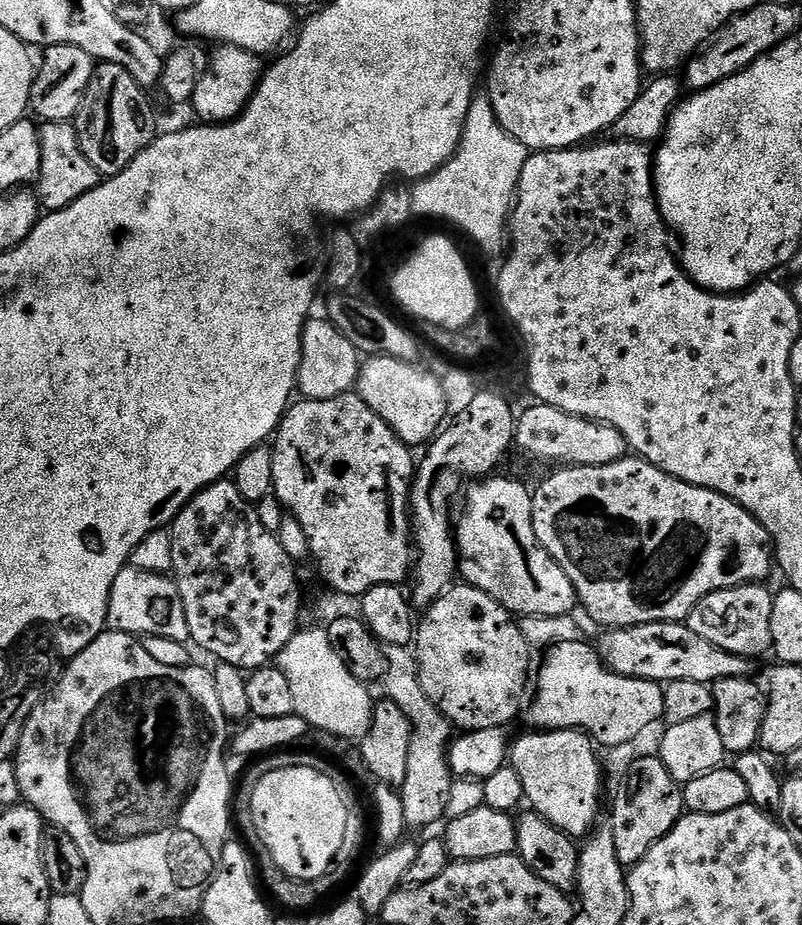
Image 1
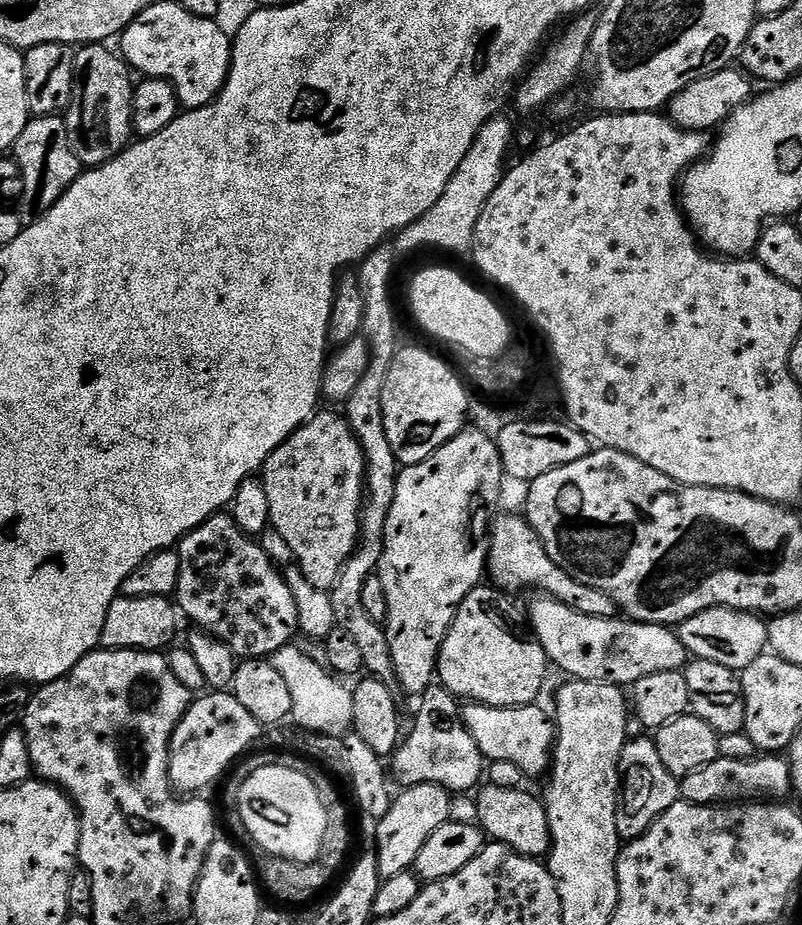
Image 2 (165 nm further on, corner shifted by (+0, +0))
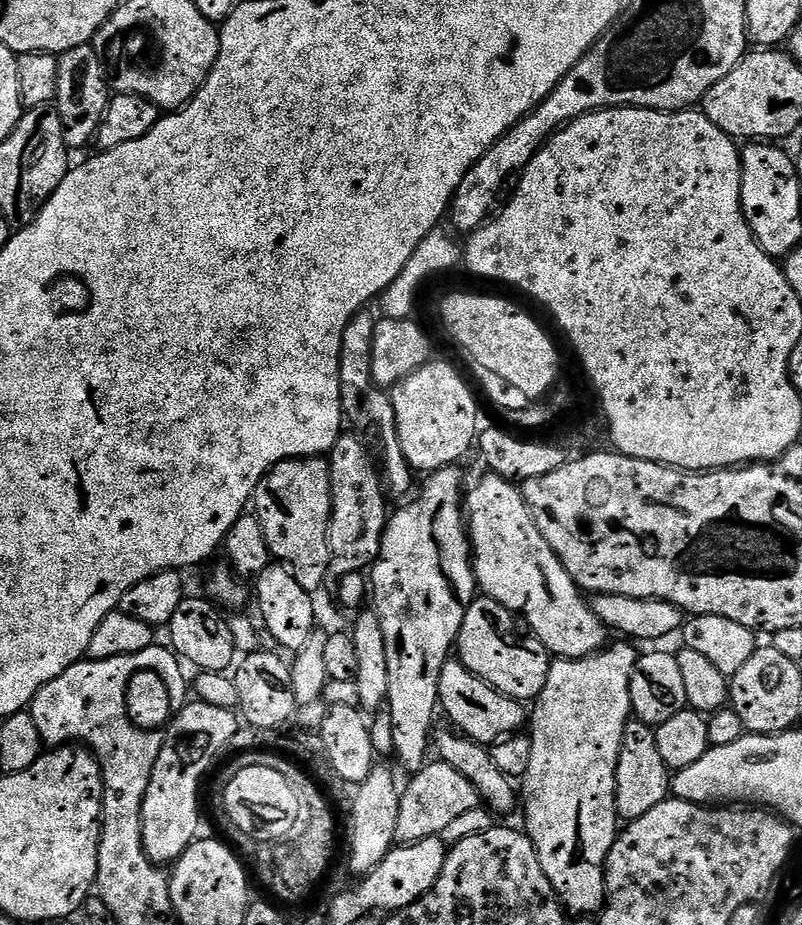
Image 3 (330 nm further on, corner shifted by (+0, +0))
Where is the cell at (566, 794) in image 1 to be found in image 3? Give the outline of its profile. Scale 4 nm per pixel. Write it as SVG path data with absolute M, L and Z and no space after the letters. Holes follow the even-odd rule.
M456 658L449 659L448 664L442 666L439 707L443 715L444 712L448 715L447 723L457 733L485 746L491 746L501 738L519 733L523 729L520 727L523 724L525 727L526 724L526 708L521 701L502 694L482 678L470 674L470 670L466 670L466 666Z

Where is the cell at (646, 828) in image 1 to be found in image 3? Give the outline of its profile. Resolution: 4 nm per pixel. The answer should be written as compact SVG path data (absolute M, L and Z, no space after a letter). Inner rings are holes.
M629 719L620 743L620 757L616 771L616 815L627 822L642 818L670 796L670 770L658 754L656 729L641 720Z

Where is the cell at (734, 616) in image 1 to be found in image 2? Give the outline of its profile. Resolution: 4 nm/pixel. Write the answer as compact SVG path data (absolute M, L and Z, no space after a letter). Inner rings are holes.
M711 608L694 614L694 618L679 625L678 635L689 657L718 662L718 666L733 670L748 668L768 648L767 623L757 613L739 612L737 608Z

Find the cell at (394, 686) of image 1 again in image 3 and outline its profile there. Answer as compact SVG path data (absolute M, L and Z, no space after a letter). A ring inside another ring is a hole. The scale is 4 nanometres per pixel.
M351 430L341 431L334 442L328 460L328 473L332 487L332 513L328 527L328 576L339 578L371 569L380 557L384 528L390 515L389 497L386 495L382 469L369 441Z

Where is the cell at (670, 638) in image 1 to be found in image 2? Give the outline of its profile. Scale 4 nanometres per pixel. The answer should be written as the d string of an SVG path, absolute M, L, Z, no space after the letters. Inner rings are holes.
M536 598L536 601L528 608L528 616L532 619L530 623L531 631L534 633L534 638L542 646L542 650L546 650L549 661L553 665L556 664L565 672L565 677L574 680L585 680L586 682L598 682L599 684L618 684L621 686L634 686L642 678L646 678L646 674L662 674L663 672L678 672L681 671L689 663L690 657L686 649L682 646L679 635L671 627L663 624L643 624L637 620L629 620L627 618L613 618L607 620L606 618L594 618L586 614L578 614L578 610L574 610L570 606L566 606L562 602L553 600L551 598Z

